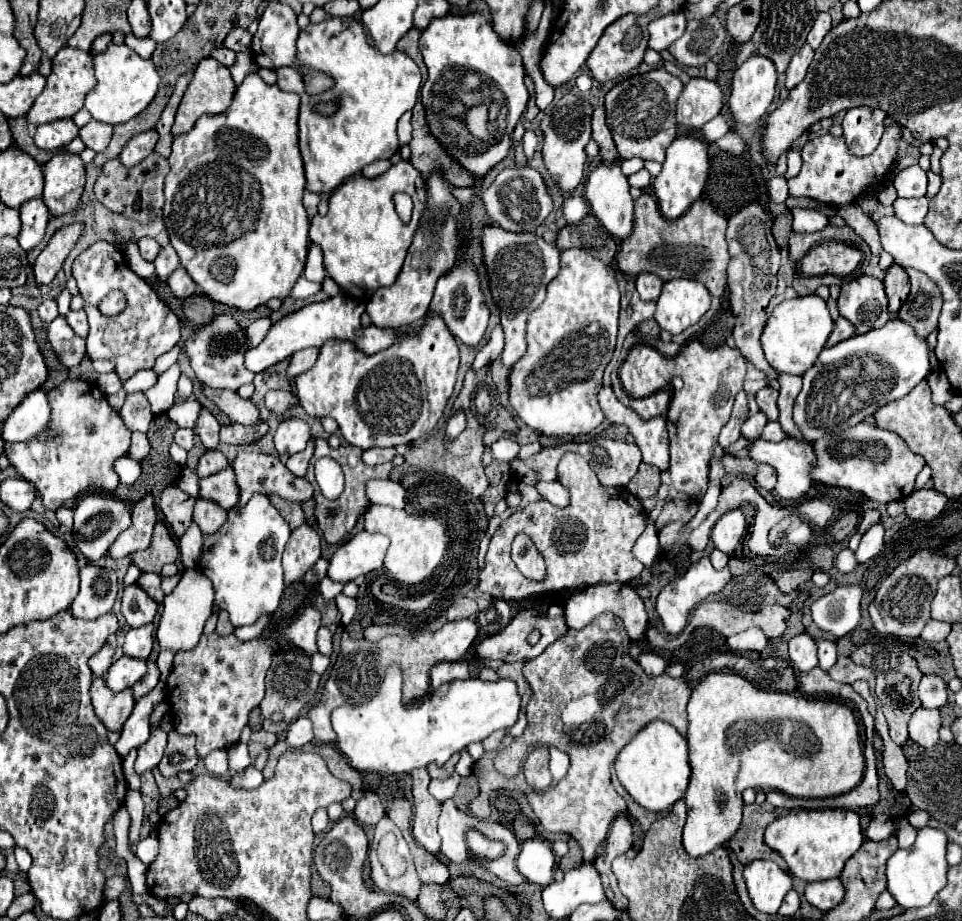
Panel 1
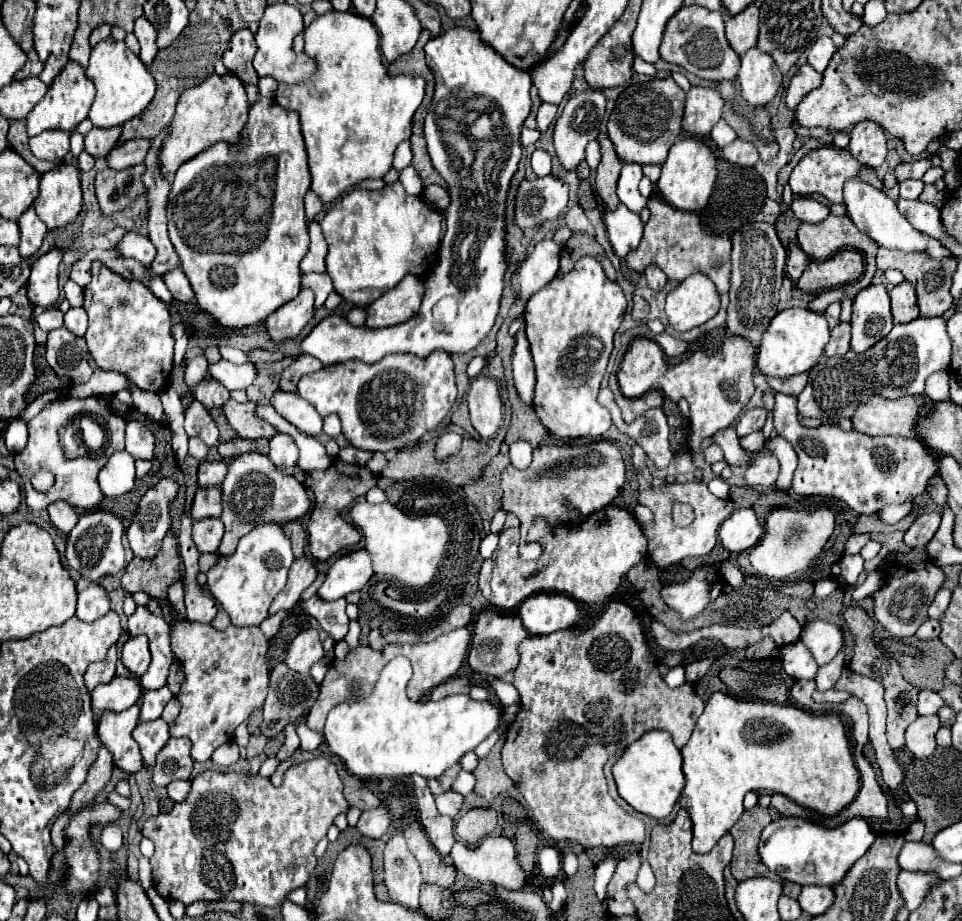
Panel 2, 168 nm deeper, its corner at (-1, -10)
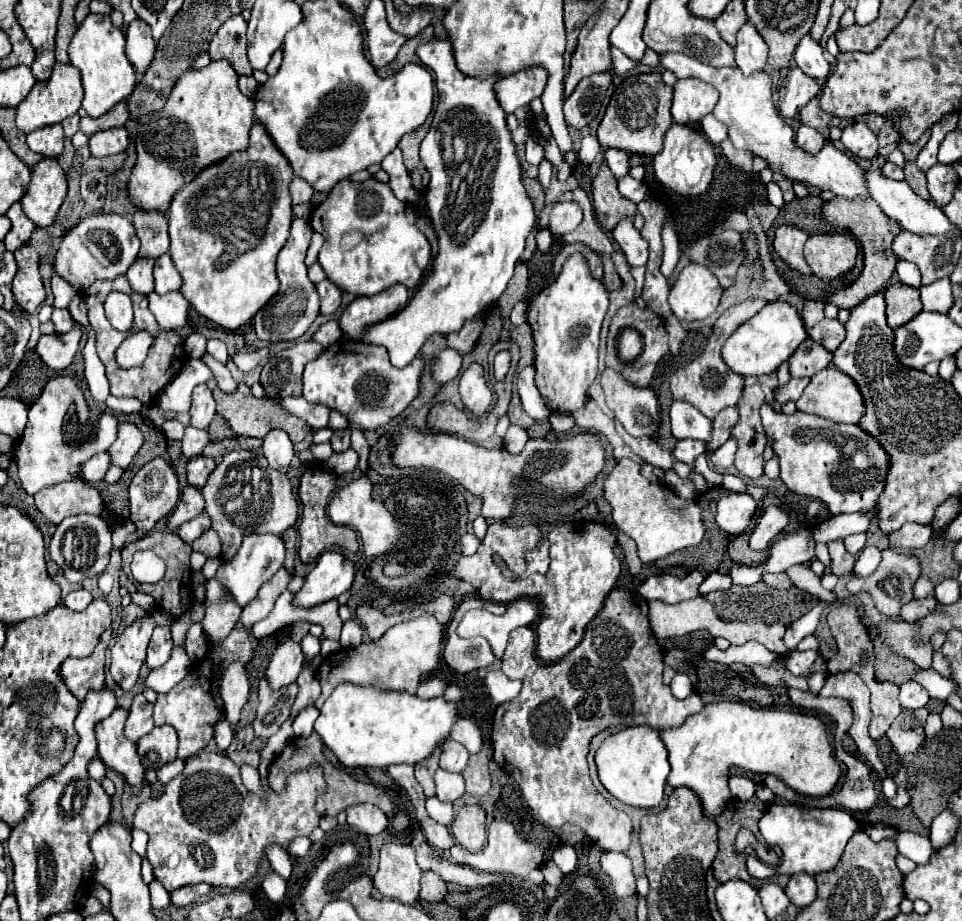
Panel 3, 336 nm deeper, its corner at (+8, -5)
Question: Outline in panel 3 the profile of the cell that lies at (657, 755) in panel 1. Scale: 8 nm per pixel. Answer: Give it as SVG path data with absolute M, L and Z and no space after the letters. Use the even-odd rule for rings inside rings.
M629 726L605 738L595 754L599 780L609 794L627 806L657 808L663 800L663 788L669 774L667 748L659 738L659 730L649 726Z

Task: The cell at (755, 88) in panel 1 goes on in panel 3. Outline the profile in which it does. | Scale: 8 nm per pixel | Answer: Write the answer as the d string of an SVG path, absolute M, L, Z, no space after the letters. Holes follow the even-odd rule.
M745 22L737 34L735 62L747 76L767 66L767 44L753 22Z

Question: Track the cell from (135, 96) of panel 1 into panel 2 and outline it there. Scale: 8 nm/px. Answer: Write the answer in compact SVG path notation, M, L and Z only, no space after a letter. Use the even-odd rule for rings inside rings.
M112 37L98 43L92 49L90 65L86 73L88 77L94 79L94 85L96 85L96 97L88 113L88 119L94 123L94 127L108 129L108 127L124 125L126 121L138 117L154 99L156 81L150 75L148 67L122 41L118 43Z

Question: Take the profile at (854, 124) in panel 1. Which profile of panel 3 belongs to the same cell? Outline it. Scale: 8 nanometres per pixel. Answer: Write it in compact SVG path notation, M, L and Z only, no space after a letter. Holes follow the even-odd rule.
M865 122L849 124L843 130L841 142L857 158L869 158L871 160L877 156L877 136L869 130L869 126Z

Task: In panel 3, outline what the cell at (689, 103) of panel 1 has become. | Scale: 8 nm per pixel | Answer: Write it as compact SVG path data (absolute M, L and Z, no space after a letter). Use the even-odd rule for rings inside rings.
M699 78L677 80L673 88L671 116L677 124L699 124L719 100L719 92Z

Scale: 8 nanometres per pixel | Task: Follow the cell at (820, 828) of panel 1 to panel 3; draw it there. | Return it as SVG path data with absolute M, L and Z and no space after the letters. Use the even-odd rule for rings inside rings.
M771 804L769 810L759 820L761 836L767 840L767 844L777 844L783 850L783 860L777 868L763 864L759 858L749 856L747 868L749 874L755 878L769 878L773 874L819 874L833 870L837 866L845 844L849 838L859 830L859 824L847 810L839 808L799 808L795 804Z

